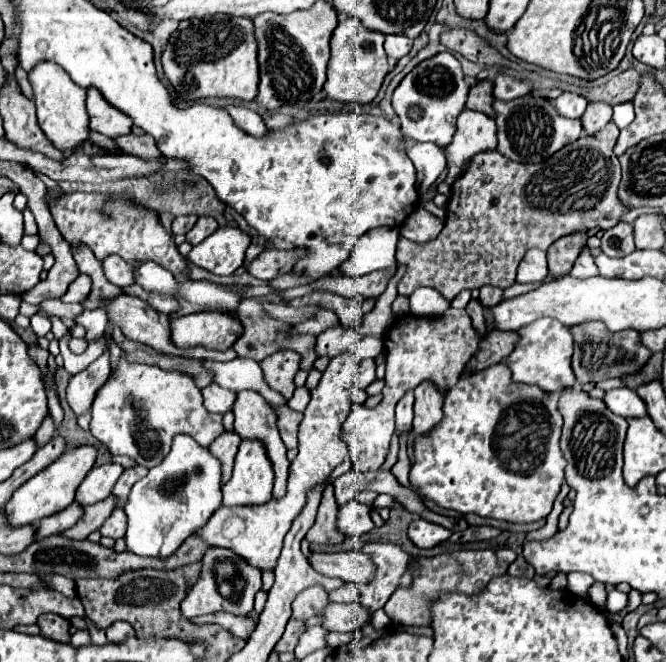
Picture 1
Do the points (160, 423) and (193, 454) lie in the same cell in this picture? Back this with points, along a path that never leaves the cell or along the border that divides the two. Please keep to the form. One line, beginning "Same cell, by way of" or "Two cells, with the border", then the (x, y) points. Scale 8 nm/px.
Two cells, with the border (151, 469), (161, 464), (170, 453), (171, 443), (173, 443), (173, 437), (176, 434), (187, 433), (200, 446), (208, 449)

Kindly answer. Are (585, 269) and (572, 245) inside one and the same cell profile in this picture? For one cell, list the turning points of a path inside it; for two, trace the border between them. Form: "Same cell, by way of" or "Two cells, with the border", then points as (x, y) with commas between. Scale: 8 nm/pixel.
Two cells, with the border (569, 275), (578, 256), (587, 247)

